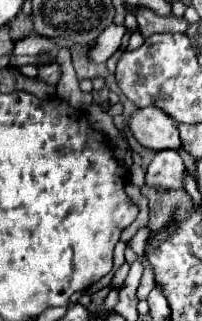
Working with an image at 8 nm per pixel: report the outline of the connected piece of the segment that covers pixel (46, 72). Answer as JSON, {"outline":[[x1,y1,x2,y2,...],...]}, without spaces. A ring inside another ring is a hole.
{"outline":[[53,62,53,64,45,64,43,68,39,68,37,78,41,78,43,82,49,82,49,84,57,84,59,78,61,78,61,66,59,66,57,62]]}

